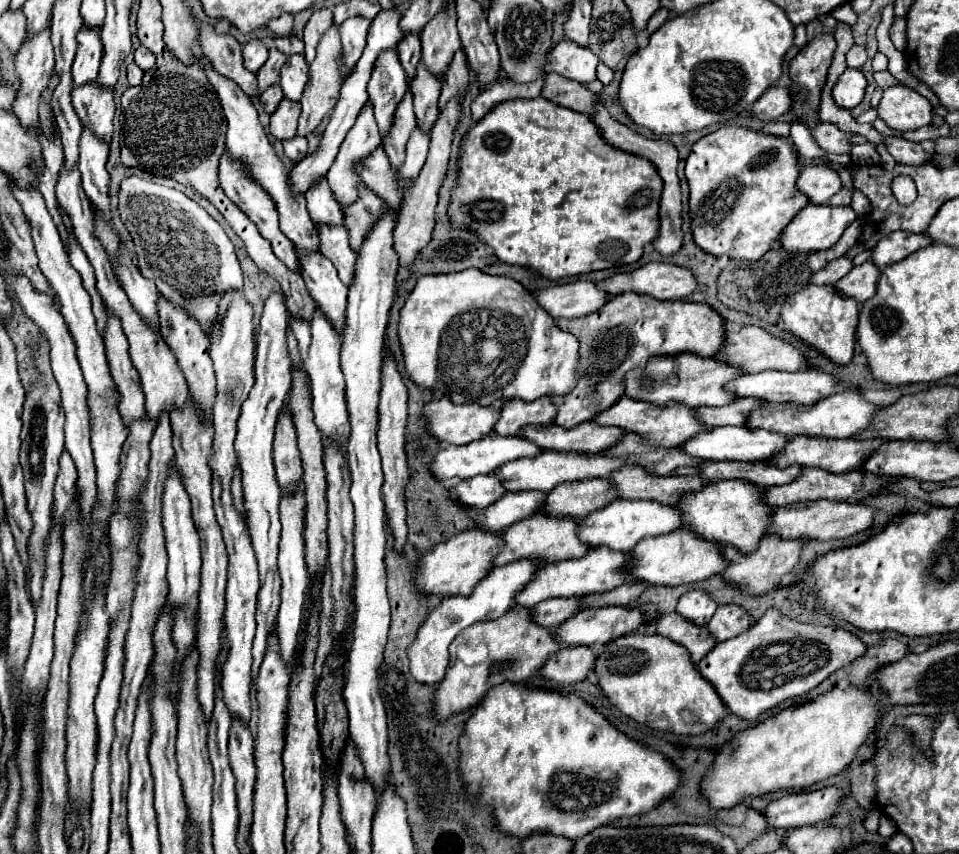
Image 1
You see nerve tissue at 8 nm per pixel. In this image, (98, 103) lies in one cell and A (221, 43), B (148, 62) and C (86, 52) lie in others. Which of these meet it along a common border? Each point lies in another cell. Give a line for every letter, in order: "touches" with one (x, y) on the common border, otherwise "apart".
A: apart
B: apart
C: touches (84, 84)

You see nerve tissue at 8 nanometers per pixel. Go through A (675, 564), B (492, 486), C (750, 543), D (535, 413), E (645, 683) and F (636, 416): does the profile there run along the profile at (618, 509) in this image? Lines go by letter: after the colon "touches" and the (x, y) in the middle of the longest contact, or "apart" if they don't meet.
A: touches (654, 536)
B: apart
C: touches (681, 515)
D: apart
E: apart
F: apart

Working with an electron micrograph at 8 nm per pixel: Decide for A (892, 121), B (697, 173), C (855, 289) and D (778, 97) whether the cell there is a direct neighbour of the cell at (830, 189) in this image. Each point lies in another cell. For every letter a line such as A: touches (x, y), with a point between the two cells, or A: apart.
A: apart
B: touches (799, 188)
C: apart
D: apart

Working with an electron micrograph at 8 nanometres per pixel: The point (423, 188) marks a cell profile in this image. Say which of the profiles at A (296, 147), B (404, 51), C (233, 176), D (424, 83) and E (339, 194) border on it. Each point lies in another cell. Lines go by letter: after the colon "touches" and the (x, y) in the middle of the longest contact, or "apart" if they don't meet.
A: apart
B: apart
C: apart
D: touches (435, 121)
E: apart

